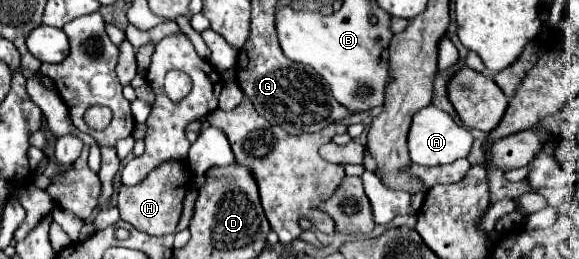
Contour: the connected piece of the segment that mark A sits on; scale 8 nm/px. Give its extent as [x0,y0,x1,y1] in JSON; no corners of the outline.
[408,105,474,165]

